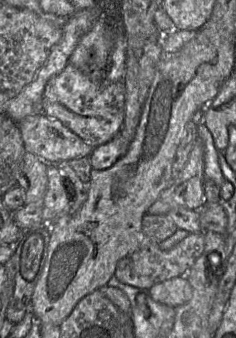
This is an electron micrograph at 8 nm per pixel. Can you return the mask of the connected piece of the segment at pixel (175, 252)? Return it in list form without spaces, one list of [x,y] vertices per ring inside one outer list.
[[[202,231],[189,234],[177,245],[169,250],[162,250],[157,241],[142,244],[136,251],[121,259],[115,268],[114,277],[127,285],[148,290],[153,285],[163,281],[184,276],[202,255],[205,236]]]

